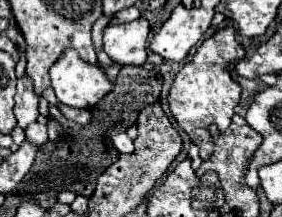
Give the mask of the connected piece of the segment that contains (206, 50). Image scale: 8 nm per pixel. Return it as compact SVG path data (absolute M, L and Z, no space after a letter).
M225 27L211 35L197 49L195 57L175 75L173 85L169 89L169 109L179 127L189 135L189 139L199 147L199 157L207 161L211 155L211 135L207 131L209 125L217 125L219 129L227 129L231 125L233 109L239 103L241 87L229 75L229 63L245 57L241 43L235 39L235 29Z

